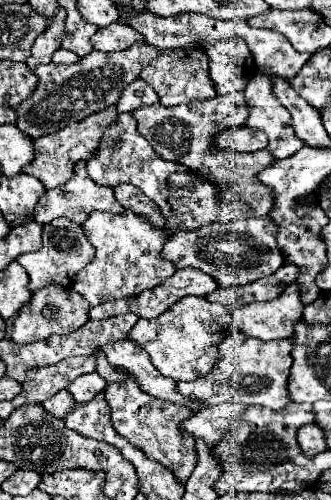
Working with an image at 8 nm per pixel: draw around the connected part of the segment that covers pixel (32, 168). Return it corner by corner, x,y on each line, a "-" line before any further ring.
112,105
112,107
108,107
108,109
100,111
100,113
94,113
94,115
86,117
86,119
82,119
80,123
72,123
72,125
68,125
68,127
52,133
52,135
44,135
44,137
34,139
36,157
22,171
28,173
28,175
34,175
36,179
40,179
46,189
54,189
54,187
66,183
74,173
74,165
78,161
88,161
92,157
92,153
98,147
98,141
104,135
104,129
108,129
116,121
116,115
118,115
116,107

